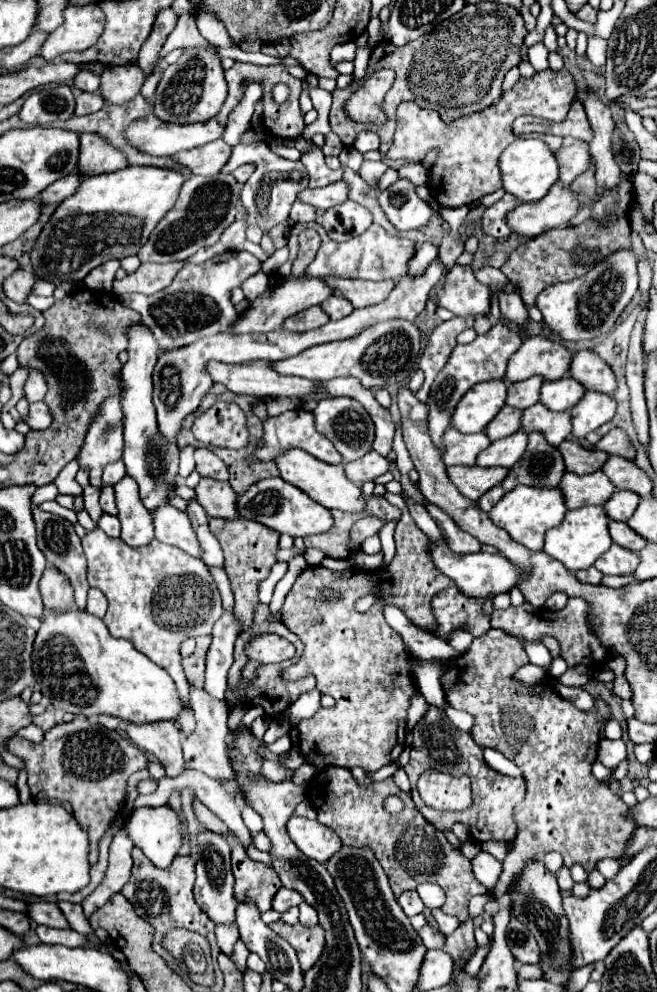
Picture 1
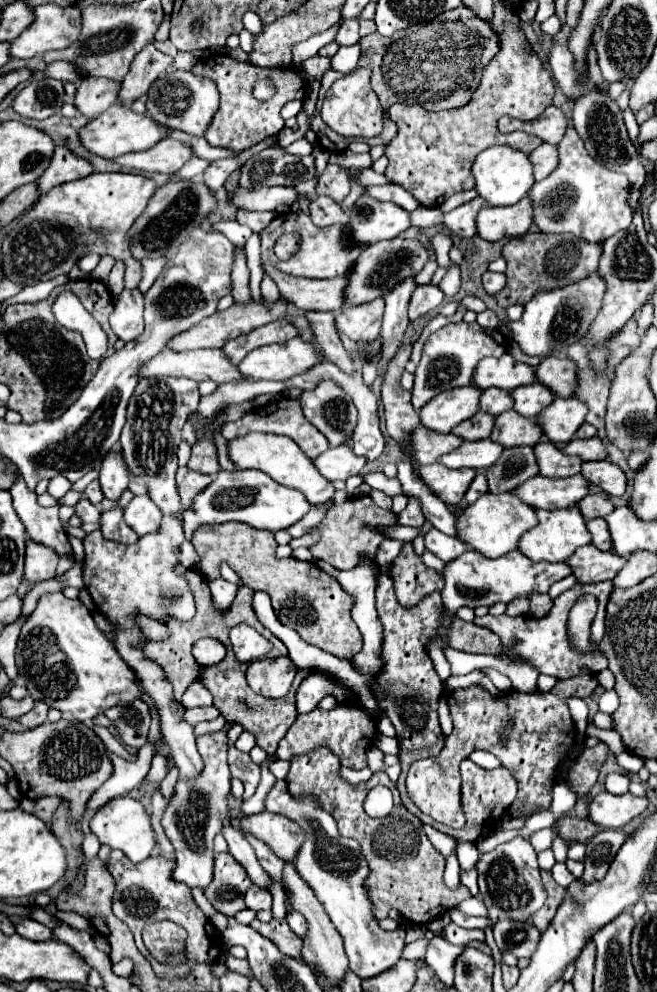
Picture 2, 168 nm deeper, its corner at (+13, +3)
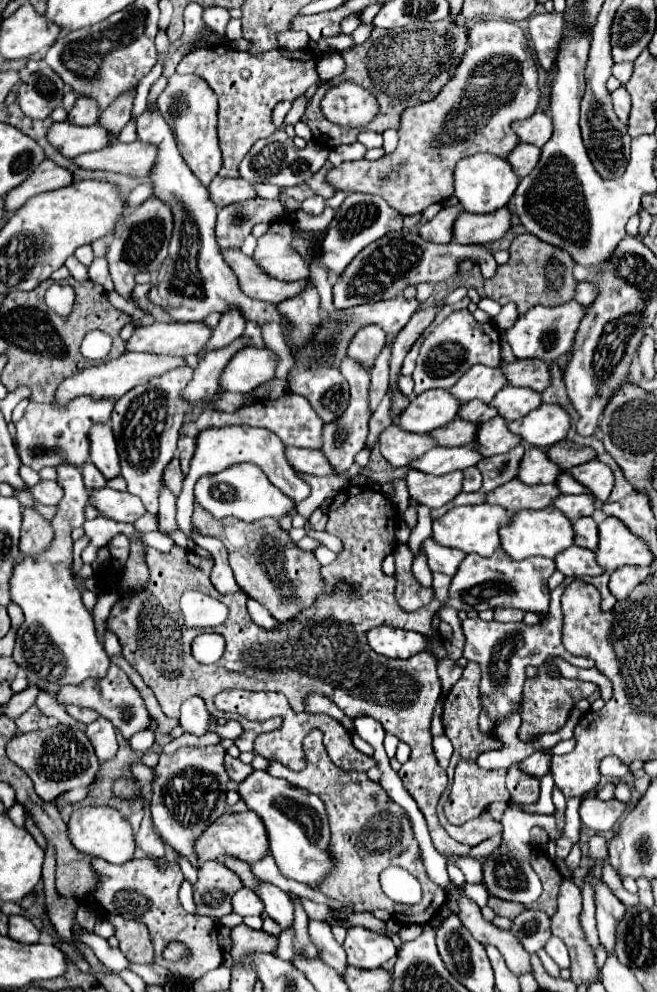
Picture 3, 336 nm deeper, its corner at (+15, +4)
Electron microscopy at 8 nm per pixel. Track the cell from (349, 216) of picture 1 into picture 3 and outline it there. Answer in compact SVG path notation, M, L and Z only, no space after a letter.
M313 195L301 203L301 209L307 211L309 215L321 215L325 209L325 199L321 199L319 195Z

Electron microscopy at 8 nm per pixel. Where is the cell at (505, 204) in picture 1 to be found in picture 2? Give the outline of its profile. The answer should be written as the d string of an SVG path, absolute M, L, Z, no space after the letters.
M475 198L443 216L443 228L449 230L449 234L459 238L471 238L475 236L475 218L479 208L487 206L483 198Z

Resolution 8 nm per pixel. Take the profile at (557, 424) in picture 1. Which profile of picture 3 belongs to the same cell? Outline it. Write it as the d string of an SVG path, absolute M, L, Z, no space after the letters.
M501 415L493 417L487 423L481 423L479 431L477 431L477 439L475 439L477 451L481 451L481 455L485 455L485 457L491 457L497 453L507 453L519 443L521 443L521 437L509 431L507 421Z

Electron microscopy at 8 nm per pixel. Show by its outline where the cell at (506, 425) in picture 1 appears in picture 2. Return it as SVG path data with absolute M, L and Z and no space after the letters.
M477 412L467 422L461 422L459 426L455 426L451 430L451 434L461 436L463 440L483 440L483 438L489 438L493 422L495 422L495 416L489 416L485 412Z

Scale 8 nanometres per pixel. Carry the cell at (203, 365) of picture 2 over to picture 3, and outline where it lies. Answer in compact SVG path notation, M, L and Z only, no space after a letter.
M125 353L119 359L113 359L109 363L101 363L97 367L87 367L85 371L79 371L77 375L65 379L61 387L57 389L55 403L67 403L75 399L77 395L93 395L93 397L113 397L119 399L125 395L125 391L149 383L153 377L159 377L167 371L173 371L177 367L187 365L183 357L167 357L167 355L155 355L155 353Z

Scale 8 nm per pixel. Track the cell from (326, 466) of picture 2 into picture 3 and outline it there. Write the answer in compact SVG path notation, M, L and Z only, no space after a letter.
M287 447L287 459L293 463L293 467L301 473L309 475L335 475L333 465L319 449L299 449L299 447Z

